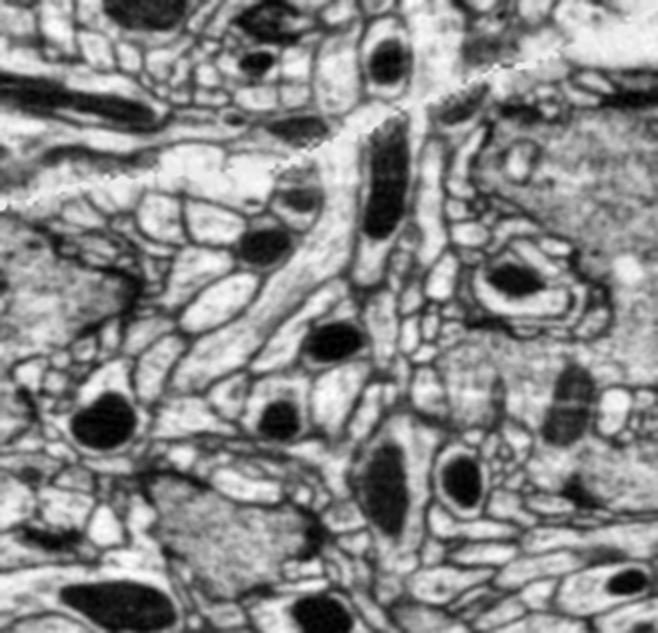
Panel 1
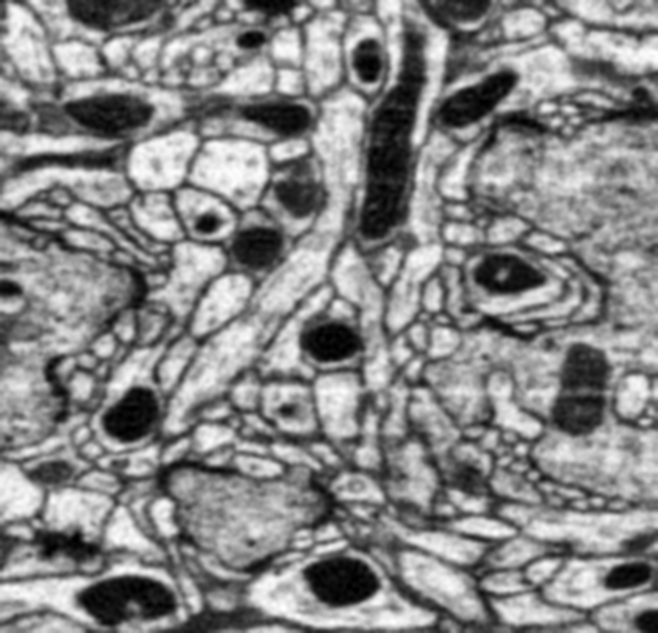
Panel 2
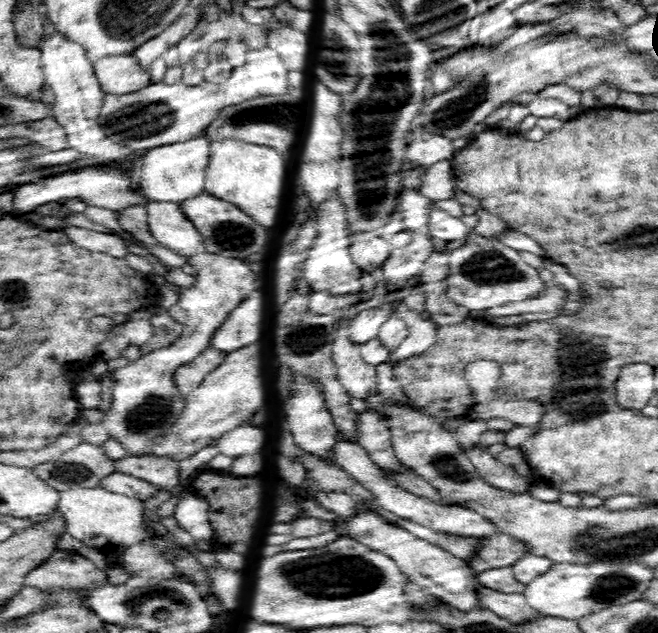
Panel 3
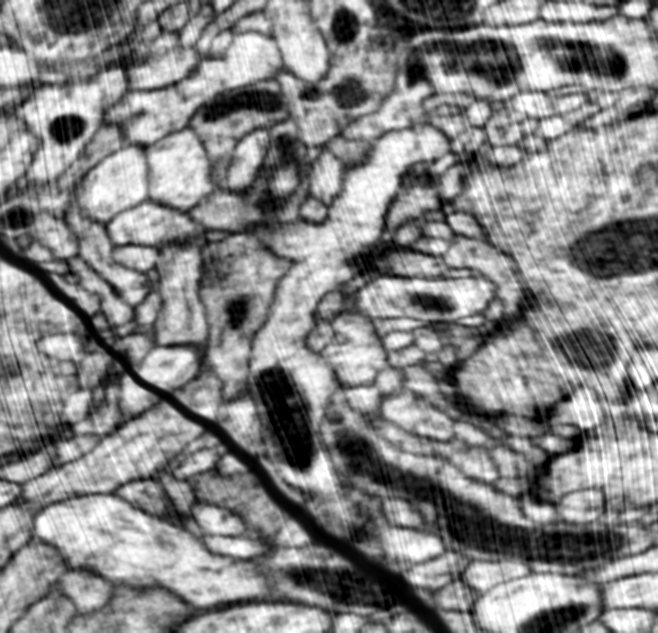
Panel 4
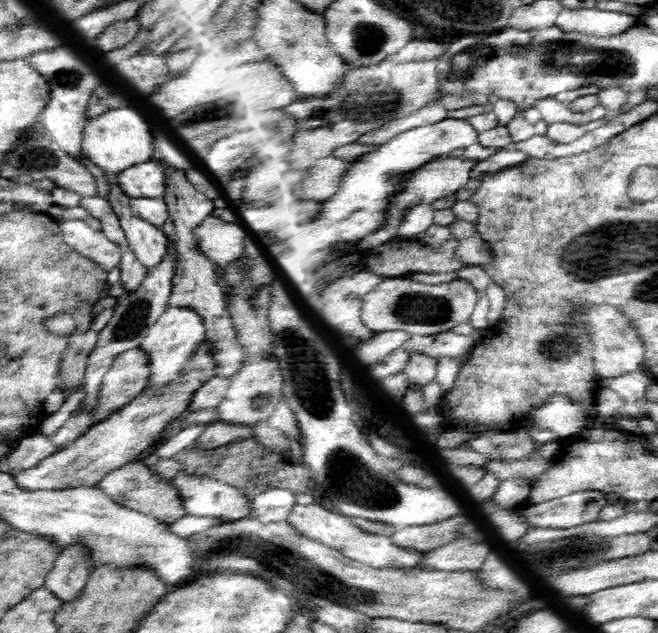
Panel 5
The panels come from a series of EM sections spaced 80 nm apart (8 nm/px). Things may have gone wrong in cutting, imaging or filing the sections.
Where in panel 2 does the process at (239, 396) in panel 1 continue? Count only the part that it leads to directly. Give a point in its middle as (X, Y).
(243, 397)

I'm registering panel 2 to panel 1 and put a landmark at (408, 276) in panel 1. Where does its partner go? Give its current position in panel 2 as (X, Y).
(404, 282)

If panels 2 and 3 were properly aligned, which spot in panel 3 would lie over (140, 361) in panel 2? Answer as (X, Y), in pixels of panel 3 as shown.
(161, 365)

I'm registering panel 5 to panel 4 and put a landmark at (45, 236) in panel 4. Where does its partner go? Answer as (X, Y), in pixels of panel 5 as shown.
(72, 175)

